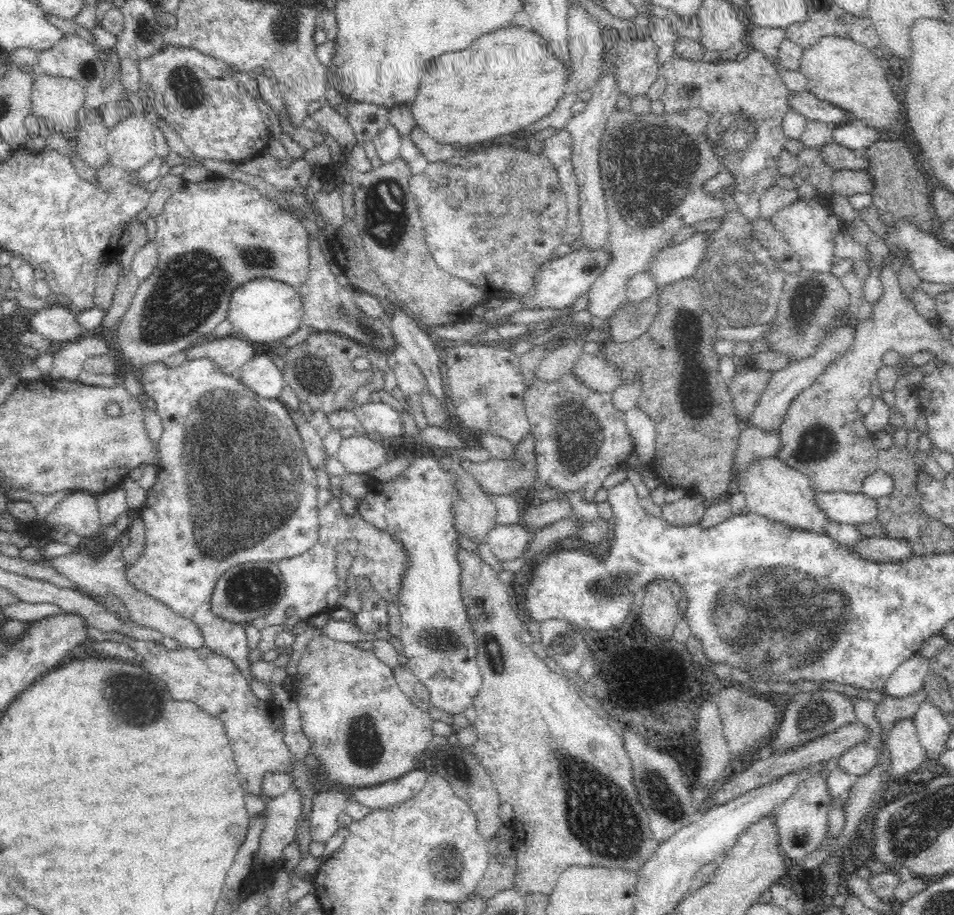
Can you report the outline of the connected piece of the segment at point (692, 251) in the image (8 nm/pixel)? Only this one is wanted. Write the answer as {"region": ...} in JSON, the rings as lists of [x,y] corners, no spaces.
{"region":[[[698,232],[685,241],[662,249],[654,262],[647,268],[658,287],[678,282],[682,278],[693,278],[703,259],[704,251],[712,237],[706,239],[708,232]]]}

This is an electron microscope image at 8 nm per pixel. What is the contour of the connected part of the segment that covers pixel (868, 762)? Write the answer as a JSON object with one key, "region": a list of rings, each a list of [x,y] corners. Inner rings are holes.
{"region":[[[860,742],[860,744],[854,744],[852,748],[848,748],[846,752],[840,754],[836,758],[837,764],[841,770],[855,779],[858,776],[868,774],[878,763],[876,752],[877,748],[869,742]]]}

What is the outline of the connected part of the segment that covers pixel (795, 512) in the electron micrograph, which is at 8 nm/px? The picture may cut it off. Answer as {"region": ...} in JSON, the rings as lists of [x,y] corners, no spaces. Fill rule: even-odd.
{"region":[[[775,456],[748,462],[748,468],[738,475],[735,489],[745,495],[746,512],[765,516],[790,528],[826,535],[826,524],[830,519],[817,508],[817,492],[812,489],[808,476],[786,466]]]}

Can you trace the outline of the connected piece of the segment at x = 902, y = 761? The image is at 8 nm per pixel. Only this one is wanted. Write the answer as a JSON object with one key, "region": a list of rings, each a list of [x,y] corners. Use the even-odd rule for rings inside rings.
{"region":[[[899,718],[888,727],[890,738],[886,743],[890,751],[889,776],[895,779],[918,771],[922,762],[926,761],[926,749],[920,745],[913,718]]]}

